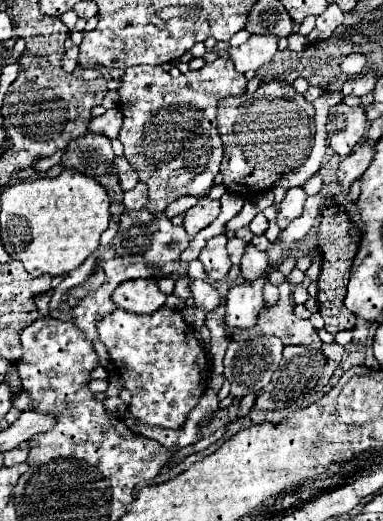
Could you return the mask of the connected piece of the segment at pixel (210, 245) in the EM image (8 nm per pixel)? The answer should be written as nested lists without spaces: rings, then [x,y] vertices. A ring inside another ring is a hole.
[[[217,235],[213,239],[207,241],[207,245],[201,249],[199,253],[199,261],[203,263],[207,275],[215,281],[223,279],[231,267],[231,261],[229,261],[229,255],[225,251],[225,243],[227,243],[227,237],[225,235]]]

